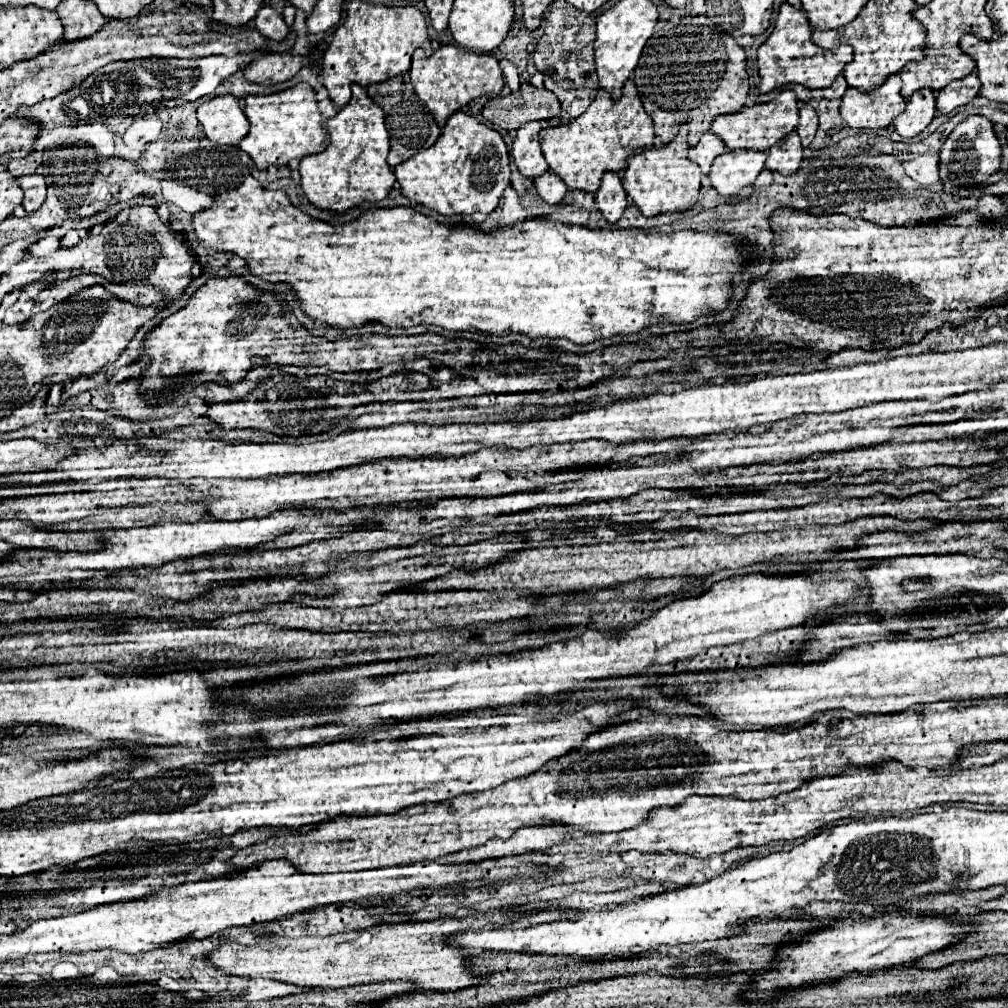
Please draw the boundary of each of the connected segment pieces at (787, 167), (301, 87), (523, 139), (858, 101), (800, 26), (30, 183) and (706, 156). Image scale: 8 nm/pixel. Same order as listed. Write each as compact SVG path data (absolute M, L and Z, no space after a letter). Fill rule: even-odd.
M790 132L784 140L774 144L768 150L766 168L772 172L780 172L784 176L794 174L802 164L802 144L796 132Z
M304 82L278 94L248 96L244 114L250 120L250 132L246 138L242 138L240 148L260 170L266 170L268 166L284 166L294 158L300 160L328 148L326 118L318 110L314 90Z
M526 122L520 130L516 130L516 138L512 144L512 156L522 176L534 180L548 170L548 164L542 156L538 132L546 126L546 122Z
M894 74L878 90L868 94L856 88L848 88L840 102L842 120L850 128L888 128L906 106L906 100L900 94L900 86L902 80L898 74Z
M788 2L780 6L776 24L768 40L758 48L758 70L760 70L760 92L768 94L784 84L802 84L806 88L828 88L842 74L844 66L854 58L850 46L840 44L834 50L822 50L822 54L802 58L802 48L812 46L812 28L802 10L796 10Z
M28 174L28 176L22 176L18 178L22 190L24 190L24 210L28 214L36 212L44 200L46 200L46 182L44 182L44 176L38 176L38 174Z
M706 132L700 138L700 142L694 148L690 148L688 158L700 166L702 174L710 174L710 166L712 166L714 158L724 154L724 152L726 152L724 142L720 142L720 138L714 136L712 132Z

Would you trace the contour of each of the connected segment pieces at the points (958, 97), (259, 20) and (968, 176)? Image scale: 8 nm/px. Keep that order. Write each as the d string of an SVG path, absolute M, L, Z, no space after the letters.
M972 72L962 80L950 82L936 94L936 110L938 114L950 114L956 108L966 106L972 98L978 96L978 92L980 92L980 80Z
M262 6L258 10L258 14L254 18L254 24L256 24L256 30L260 34L264 34L264 38L274 40L274 42L282 42L290 32L284 18L280 14L276 14L270 6Z
M968 116L964 122L960 122L948 140L940 148L940 180L944 192L952 194L956 188L970 188L970 186L980 186L992 176L994 172L1000 170L1002 162L1002 146L1000 140L994 134L992 122L986 120L984 116Z

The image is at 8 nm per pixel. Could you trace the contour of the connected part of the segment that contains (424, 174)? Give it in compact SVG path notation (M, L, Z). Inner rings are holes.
M454 112L446 122L438 142L394 168L400 192L438 214L490 214L496 210L502 192L510 186L510 160L502 136L474 116Z

